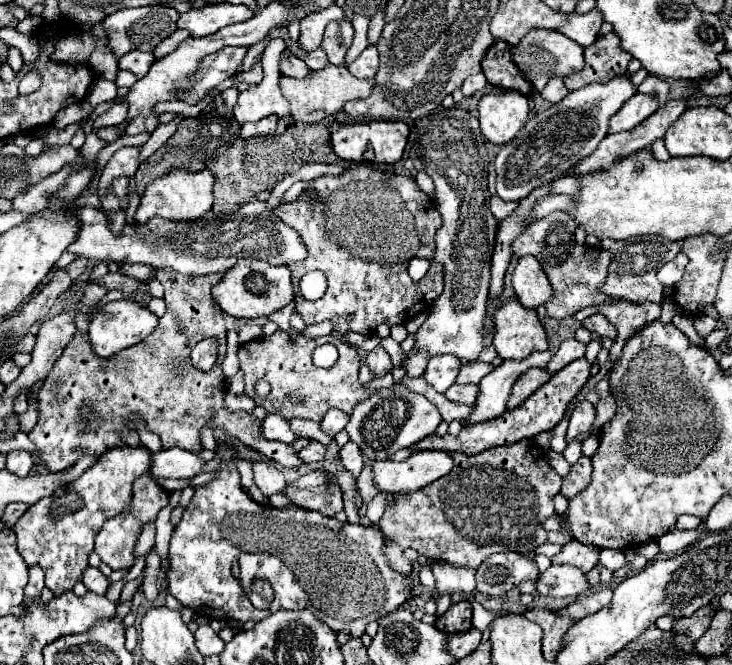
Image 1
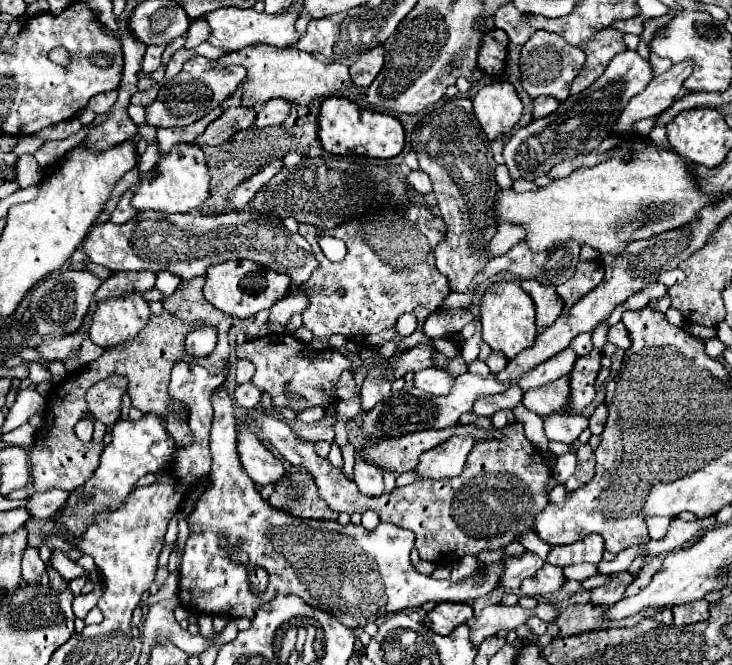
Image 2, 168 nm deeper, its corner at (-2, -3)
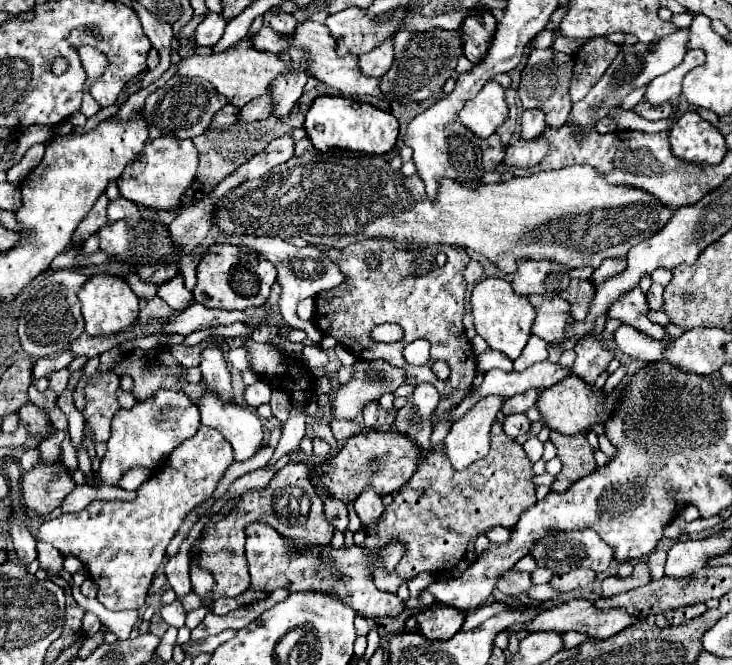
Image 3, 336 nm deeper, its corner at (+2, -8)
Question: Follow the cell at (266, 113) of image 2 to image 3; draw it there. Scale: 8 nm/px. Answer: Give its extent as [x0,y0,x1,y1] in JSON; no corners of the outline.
[270,64,308,118]

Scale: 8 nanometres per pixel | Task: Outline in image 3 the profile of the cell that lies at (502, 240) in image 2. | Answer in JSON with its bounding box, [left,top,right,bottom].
[466,260,482,284]

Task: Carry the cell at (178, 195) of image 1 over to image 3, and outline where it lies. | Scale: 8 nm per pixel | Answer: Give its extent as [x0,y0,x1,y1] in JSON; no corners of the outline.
[118,136,198,210]

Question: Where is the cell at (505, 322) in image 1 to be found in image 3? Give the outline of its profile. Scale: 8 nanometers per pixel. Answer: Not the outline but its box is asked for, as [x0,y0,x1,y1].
[470,278,536,360]

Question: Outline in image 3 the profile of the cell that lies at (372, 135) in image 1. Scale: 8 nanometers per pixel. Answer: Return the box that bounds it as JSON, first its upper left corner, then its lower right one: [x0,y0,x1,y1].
[304,96,398,154]

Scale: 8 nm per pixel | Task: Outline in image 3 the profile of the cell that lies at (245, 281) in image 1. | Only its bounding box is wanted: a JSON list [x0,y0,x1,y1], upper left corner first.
[192,244,276,310]

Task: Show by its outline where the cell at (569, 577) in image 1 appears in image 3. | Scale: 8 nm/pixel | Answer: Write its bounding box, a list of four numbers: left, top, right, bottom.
[498,572,532,596]

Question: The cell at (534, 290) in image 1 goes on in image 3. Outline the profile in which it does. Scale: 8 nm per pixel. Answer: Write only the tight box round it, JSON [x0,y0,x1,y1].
[528,294,572,344]

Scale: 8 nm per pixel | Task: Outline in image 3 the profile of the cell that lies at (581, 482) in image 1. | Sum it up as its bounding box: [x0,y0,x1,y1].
[550,432,596,492]

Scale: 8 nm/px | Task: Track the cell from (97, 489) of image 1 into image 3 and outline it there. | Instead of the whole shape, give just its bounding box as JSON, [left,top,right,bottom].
[94,390,200,486]

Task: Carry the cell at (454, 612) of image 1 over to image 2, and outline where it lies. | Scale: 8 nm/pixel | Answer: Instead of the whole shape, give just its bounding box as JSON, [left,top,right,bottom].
[424,603,472,635]

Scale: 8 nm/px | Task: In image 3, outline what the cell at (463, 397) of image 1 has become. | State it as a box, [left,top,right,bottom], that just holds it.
[502,390,538,414]

